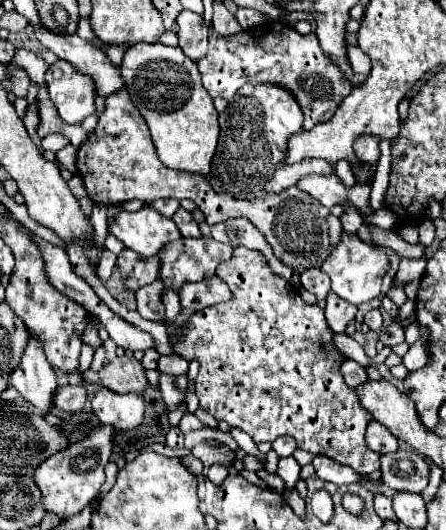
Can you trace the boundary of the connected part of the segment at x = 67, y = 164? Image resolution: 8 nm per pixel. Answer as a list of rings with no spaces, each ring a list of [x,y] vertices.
[[[67,145],[65,149],[61,149],[61,151],[57,153],[59,163],[63,163],[63,167],[65,167],[69,173],[73,173],[73,175],[75,175],[75,171],[77,171],[77,167],[75,167],[75,155],[77,155],[77,147],[73,147],[73,145]]]

